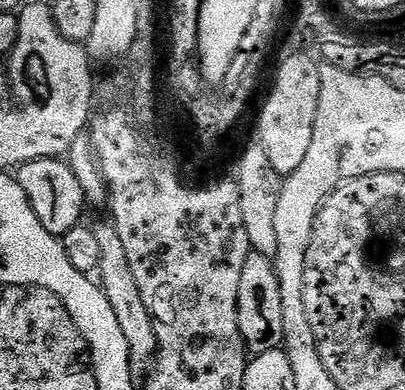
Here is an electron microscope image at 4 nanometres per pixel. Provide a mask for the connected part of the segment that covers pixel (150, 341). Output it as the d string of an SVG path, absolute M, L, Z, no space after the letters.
M104 222L98 226L95 225L94 231L102 254L102 262L98 269L98 283L106 294L106 302L110 302L110 307L113 308L118 318L118 326L122 326L132 371L140 374L140 371L143 373L153 363L156 355L156 335L150 318L150 310L146 310L146 302L142 302L138 282L134 282L134 273L130 271L130 261L126 258L126 250L122 247L122 238L118 238L116 227L110 222Z

